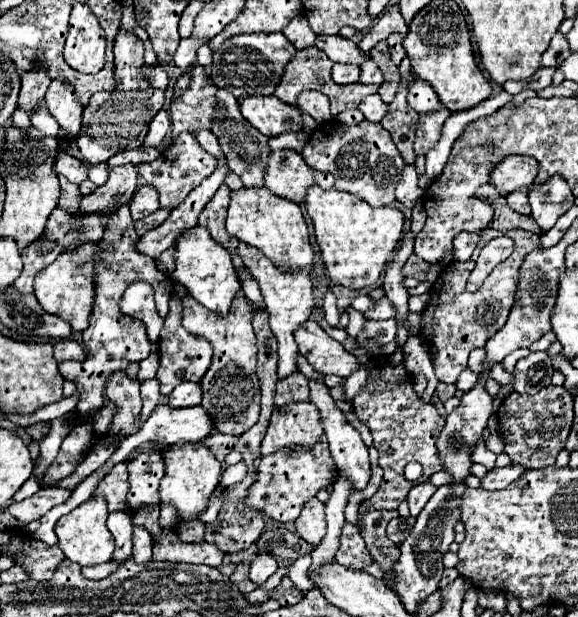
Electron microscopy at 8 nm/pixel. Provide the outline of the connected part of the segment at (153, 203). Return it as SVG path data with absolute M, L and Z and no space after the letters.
M141 186L135 190L133 198L131 198L131 216L133 220L141 220L145 216L149 216L151 212L155 212L159 208L157 202L157 190L153 186Z

